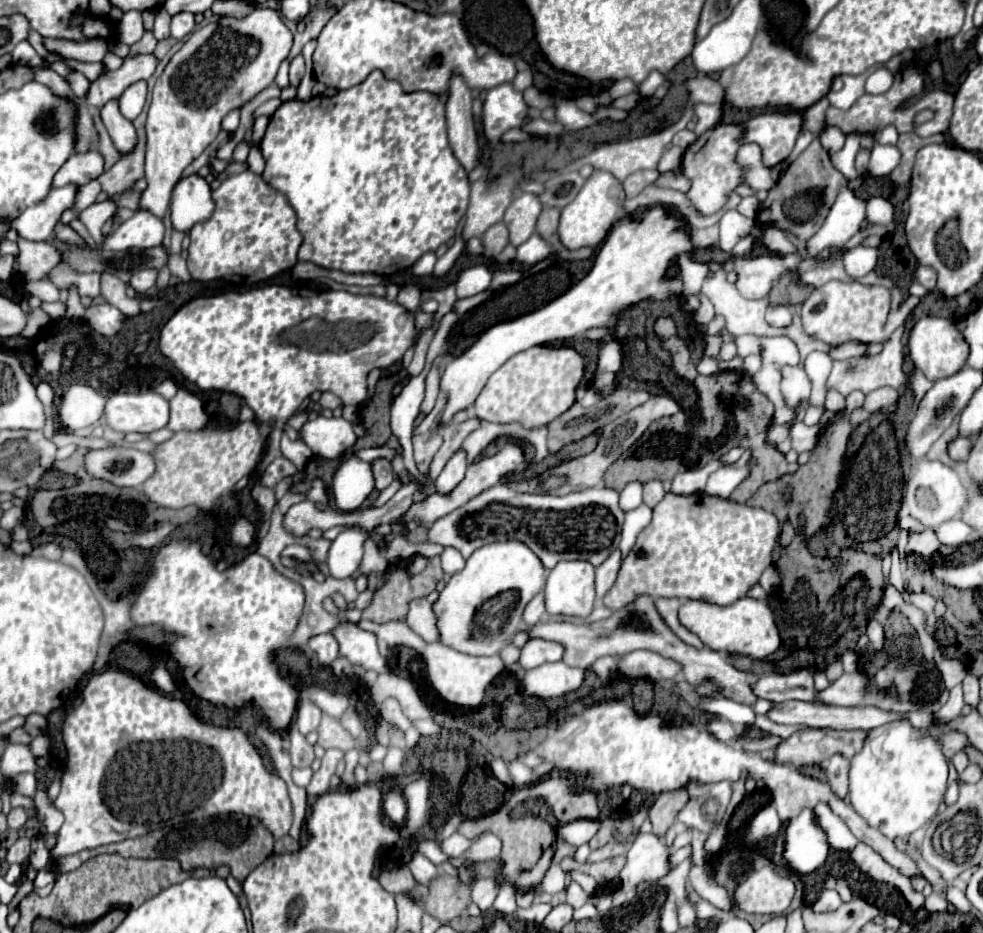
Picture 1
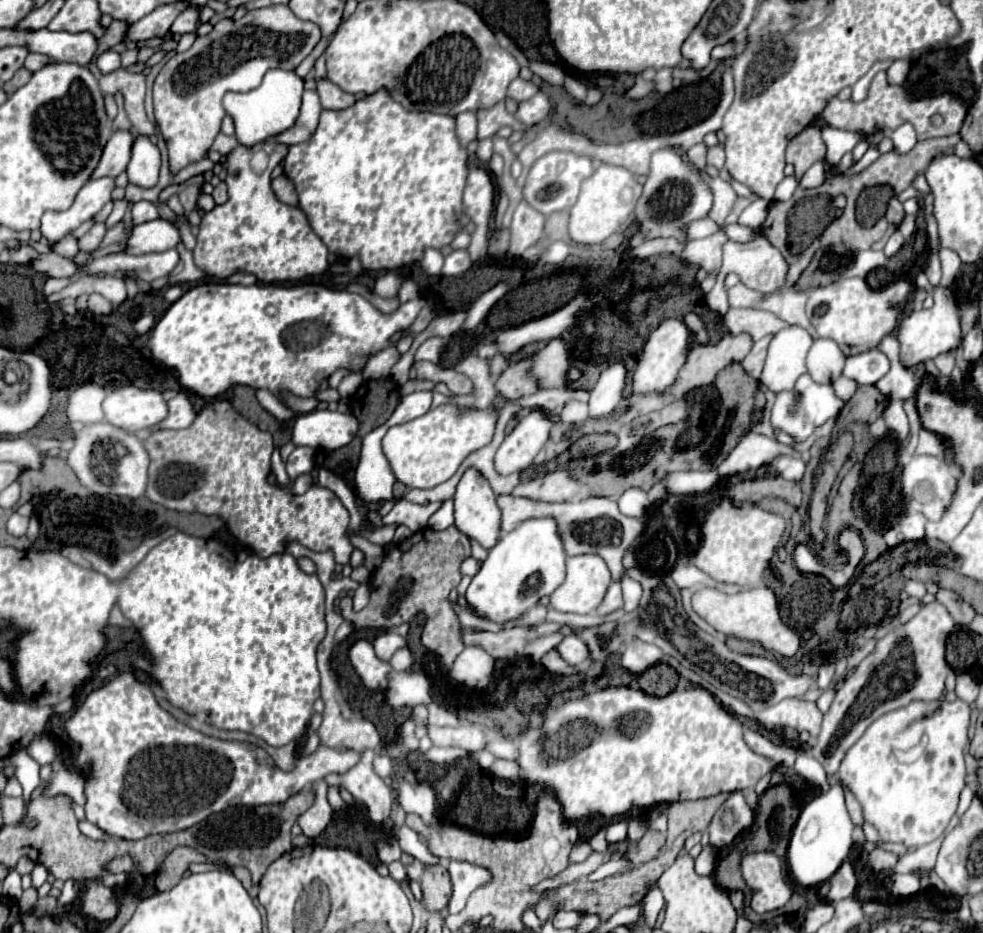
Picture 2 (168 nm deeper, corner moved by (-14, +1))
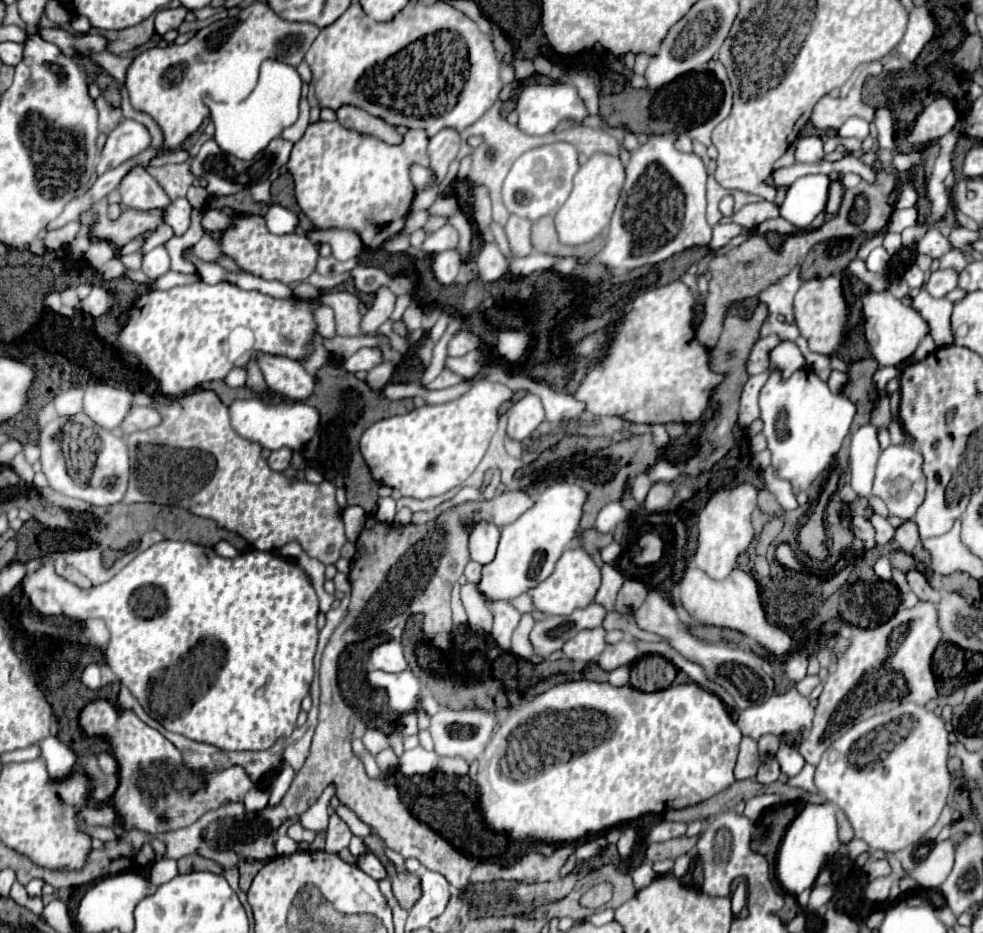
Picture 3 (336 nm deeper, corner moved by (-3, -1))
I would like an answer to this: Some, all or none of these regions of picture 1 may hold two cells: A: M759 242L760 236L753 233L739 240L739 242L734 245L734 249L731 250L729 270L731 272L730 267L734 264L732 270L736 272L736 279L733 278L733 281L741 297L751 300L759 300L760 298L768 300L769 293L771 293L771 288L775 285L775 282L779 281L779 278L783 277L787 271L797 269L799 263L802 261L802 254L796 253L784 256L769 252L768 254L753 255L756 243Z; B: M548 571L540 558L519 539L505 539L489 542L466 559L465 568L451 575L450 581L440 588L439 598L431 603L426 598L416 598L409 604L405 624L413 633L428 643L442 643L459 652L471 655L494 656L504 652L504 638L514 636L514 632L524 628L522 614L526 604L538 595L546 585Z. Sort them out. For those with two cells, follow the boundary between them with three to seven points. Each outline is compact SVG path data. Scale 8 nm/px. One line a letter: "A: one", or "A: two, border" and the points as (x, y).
A: one
B: two, border (433, 604), (432, 608), (436, 616), (437, 630), (441, 642)

